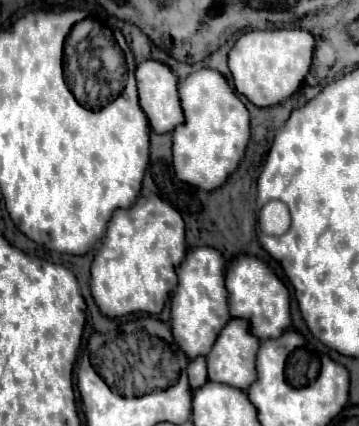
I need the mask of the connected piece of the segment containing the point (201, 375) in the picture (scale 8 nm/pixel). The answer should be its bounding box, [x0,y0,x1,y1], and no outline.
[188,357,208,389]

